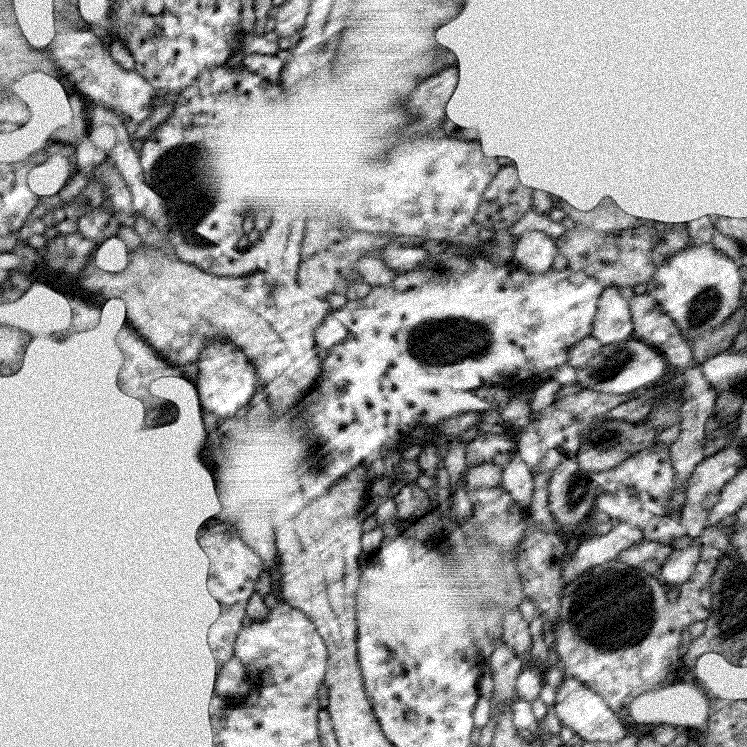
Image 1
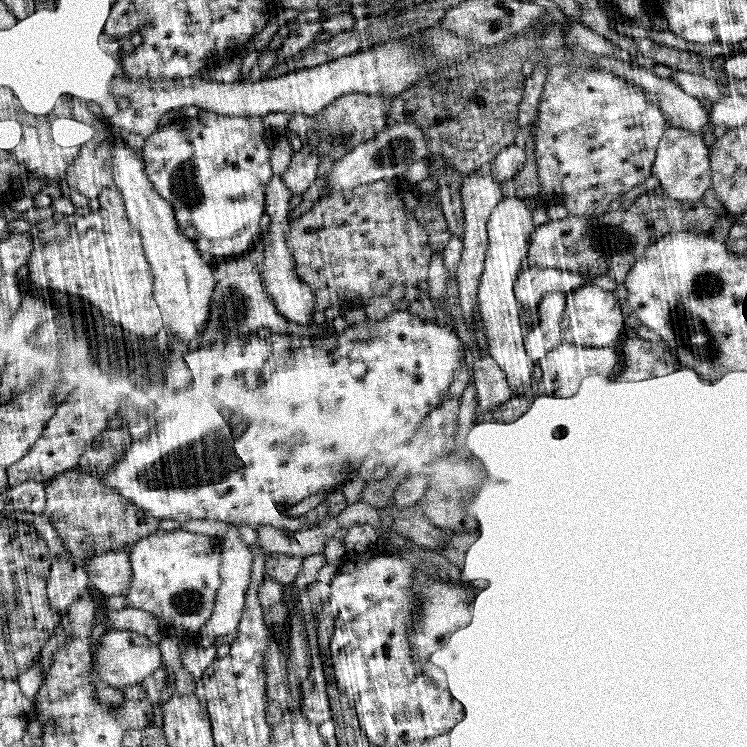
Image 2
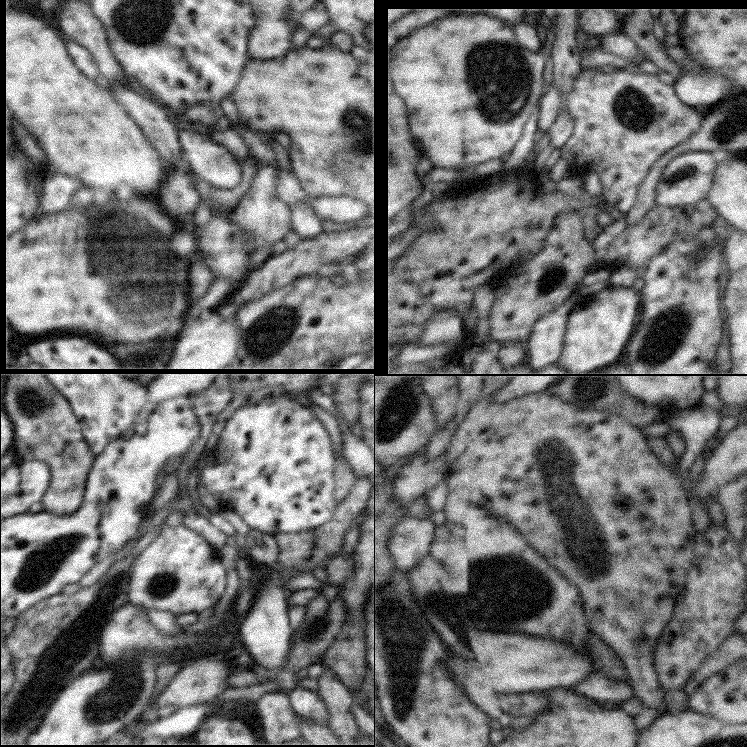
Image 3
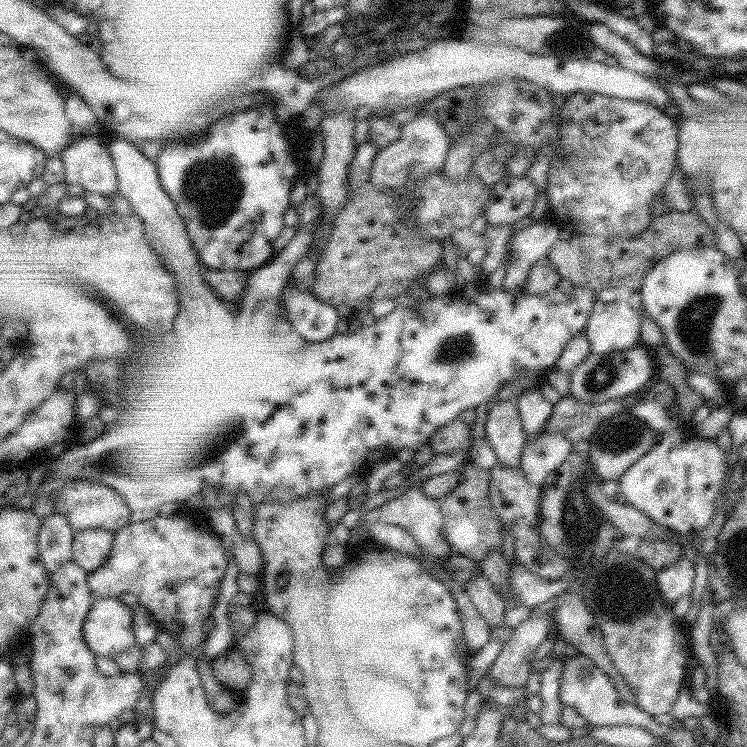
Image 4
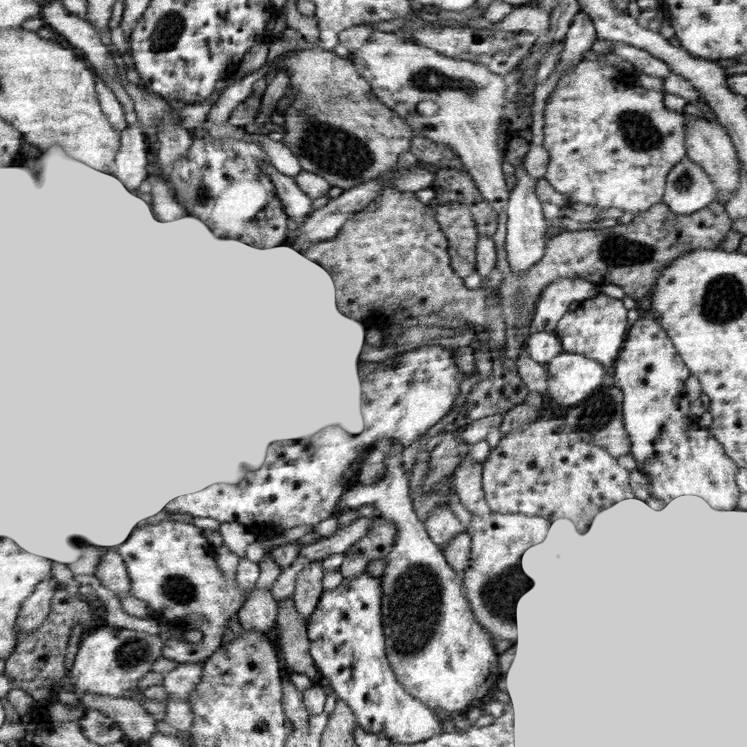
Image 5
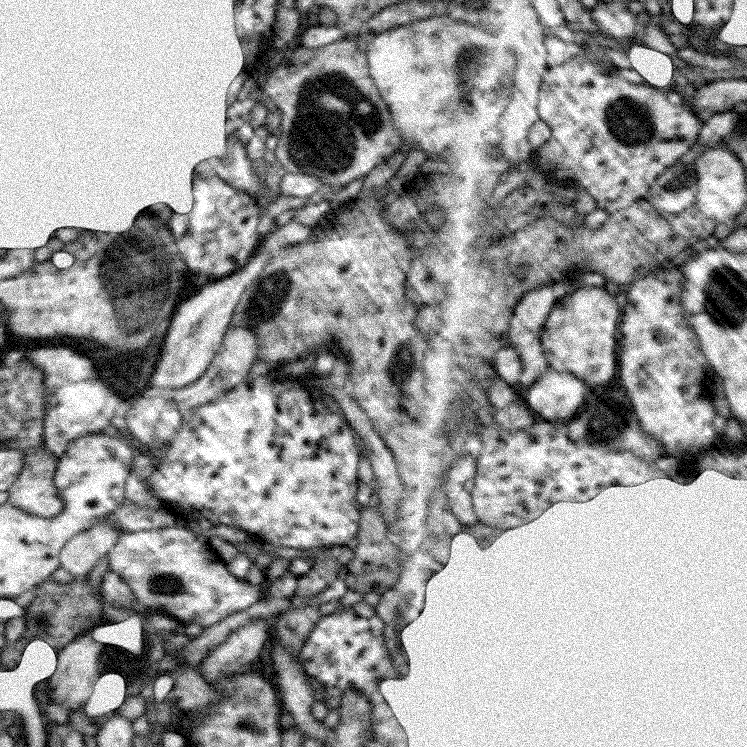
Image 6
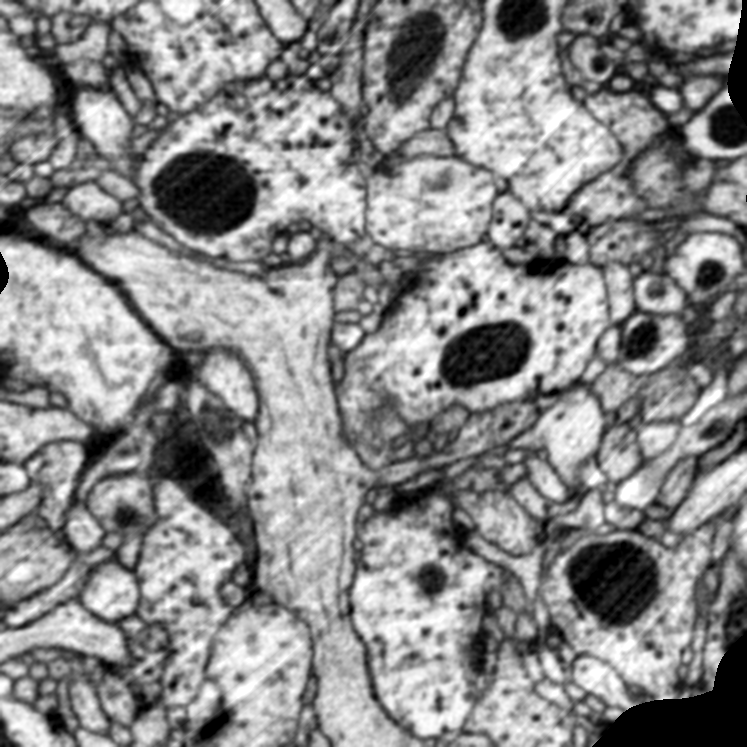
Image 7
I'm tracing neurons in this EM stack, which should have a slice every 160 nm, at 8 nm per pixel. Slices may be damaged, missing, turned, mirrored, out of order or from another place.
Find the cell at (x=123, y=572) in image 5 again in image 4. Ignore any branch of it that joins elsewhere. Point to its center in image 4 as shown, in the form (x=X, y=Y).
(x=93, y=549)

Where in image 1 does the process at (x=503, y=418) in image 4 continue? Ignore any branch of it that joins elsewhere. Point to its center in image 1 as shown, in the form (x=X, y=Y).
(x=516, y=479)

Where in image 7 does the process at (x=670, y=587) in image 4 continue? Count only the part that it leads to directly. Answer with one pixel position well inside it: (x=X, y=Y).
(x=724, y=485)

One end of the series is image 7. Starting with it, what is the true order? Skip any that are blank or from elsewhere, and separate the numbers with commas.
7, 1, 4, 2, 5, 6, 3

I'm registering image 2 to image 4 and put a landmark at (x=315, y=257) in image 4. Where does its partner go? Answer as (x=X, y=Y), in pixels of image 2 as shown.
(x=302, y=242)

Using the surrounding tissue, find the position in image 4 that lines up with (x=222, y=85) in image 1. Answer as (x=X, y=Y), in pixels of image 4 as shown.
(x=258, y=91)

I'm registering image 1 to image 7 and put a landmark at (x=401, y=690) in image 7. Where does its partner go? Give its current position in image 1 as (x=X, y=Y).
(x=407, y=711)

